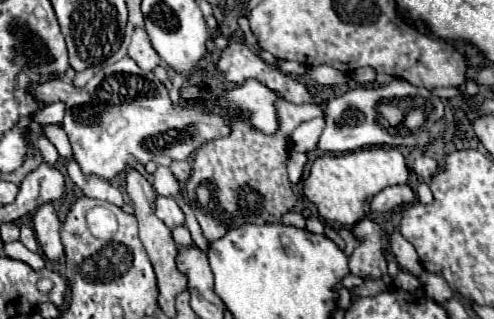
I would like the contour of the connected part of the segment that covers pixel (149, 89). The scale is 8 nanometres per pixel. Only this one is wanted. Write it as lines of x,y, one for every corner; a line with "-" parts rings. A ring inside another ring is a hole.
131,57
105,65
81,89
73,87
73,83
63,77
45,83
29,83
29,93
37,103
65,101
67,113
63,129
73,147
73,155
83,175
97,175
103,179
113,179
147,161
171,165
175,159
189,159
201,145
209,143
209,139
229,135
229,119
233,119
237,111
253,123
253,129
265,131
265,135
277,131
277,93
257,79
247,79
239,87
223,89
215,107
193,103
179,105
169,99
169,89
155,77
155,73
139,69

